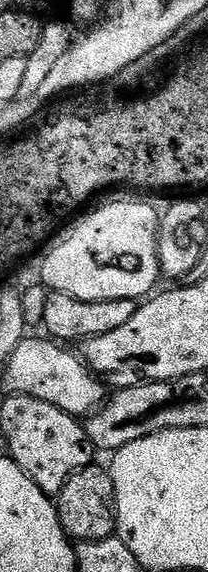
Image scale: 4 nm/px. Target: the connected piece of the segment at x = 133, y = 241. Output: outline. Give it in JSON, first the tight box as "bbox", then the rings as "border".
{"bbox":[42,203,161,301],"border":[[[107,203],[87,215],[43,259],[42,286],[48,292],[69,293],[81,301],[142,300],[156,290],[159,270],[159,221],[161,215],[147,203]]]}

